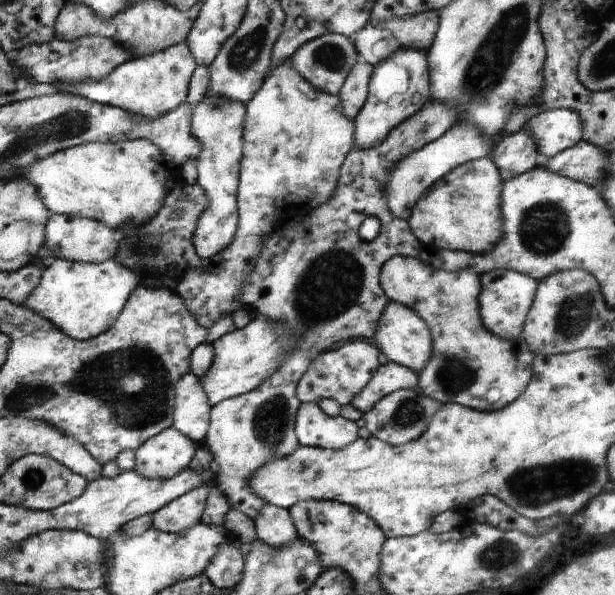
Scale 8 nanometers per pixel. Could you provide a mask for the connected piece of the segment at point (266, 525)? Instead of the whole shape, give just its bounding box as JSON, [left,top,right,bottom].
[254,504,297,547]

